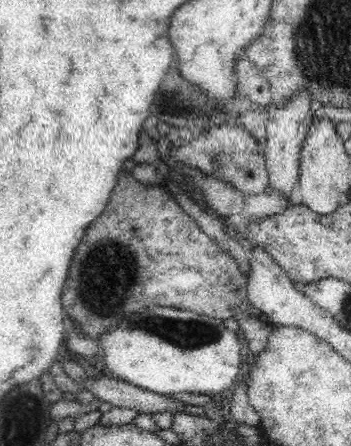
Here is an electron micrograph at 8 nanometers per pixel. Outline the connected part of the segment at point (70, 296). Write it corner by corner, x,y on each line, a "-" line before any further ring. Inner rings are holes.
121,169
118,172
118,180
108,196
104,210
98,214
99,218
87,227
84,240
80,240
80,246
84,248
76,248
72,256
72,264
68,268
68,276
62,290
62,308
72,322
80,324
84,332
82,335
96,341
100,340
106,331
117,327
123,318
129,319
131,314
148,307
188,309
223,321
234,318
240,324
238,335
246,340
246,346
248,346
250,360
246,370
250,371
256,356
266,348
268,338
276,325
270,317
249,304
247,284
240,275
235,260
223,250
219,250
190,215
176,204
164,185
165,183
159,183
146,186
134,177
132,171
-
242,298
244,298
244,306
224,306
224,304
238,304
238,300

